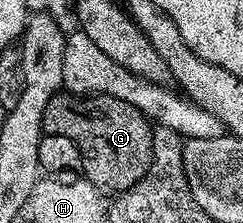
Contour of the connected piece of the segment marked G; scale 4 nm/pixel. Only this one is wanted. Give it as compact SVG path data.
M60 92L45 104L43 133L66 136L81 152L82 177L97 187L100 194L114 196L133 188L149 172L153 160L152 123L133 104L104 94L80 96Z

